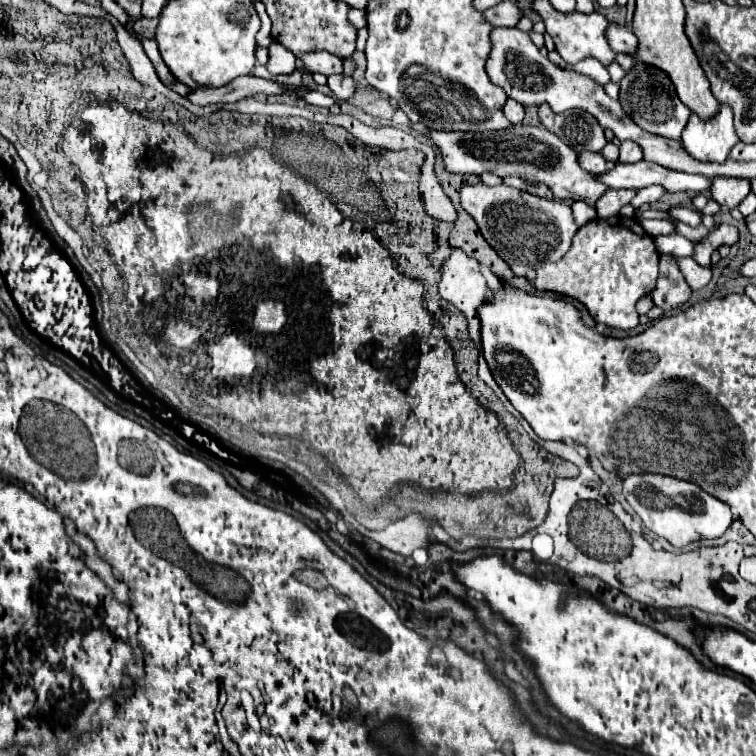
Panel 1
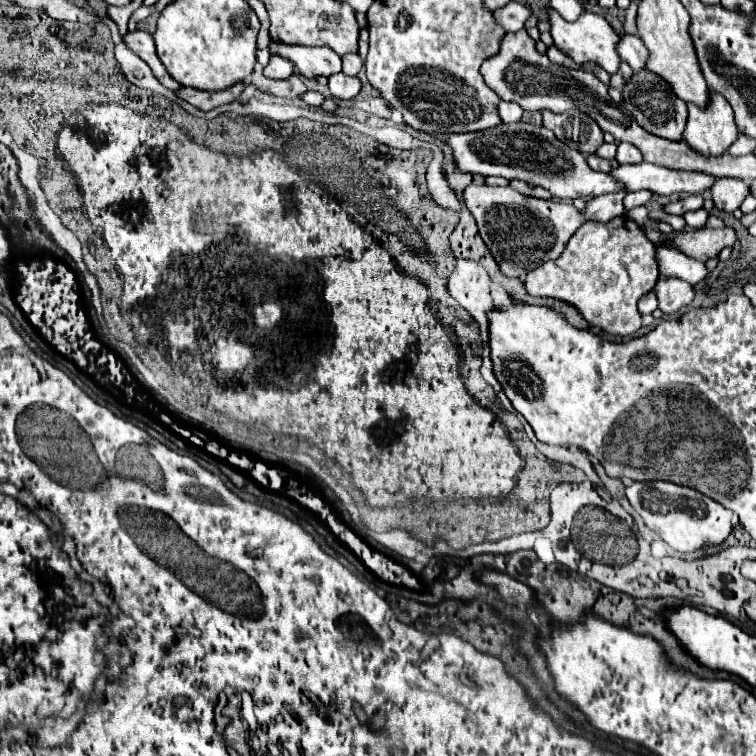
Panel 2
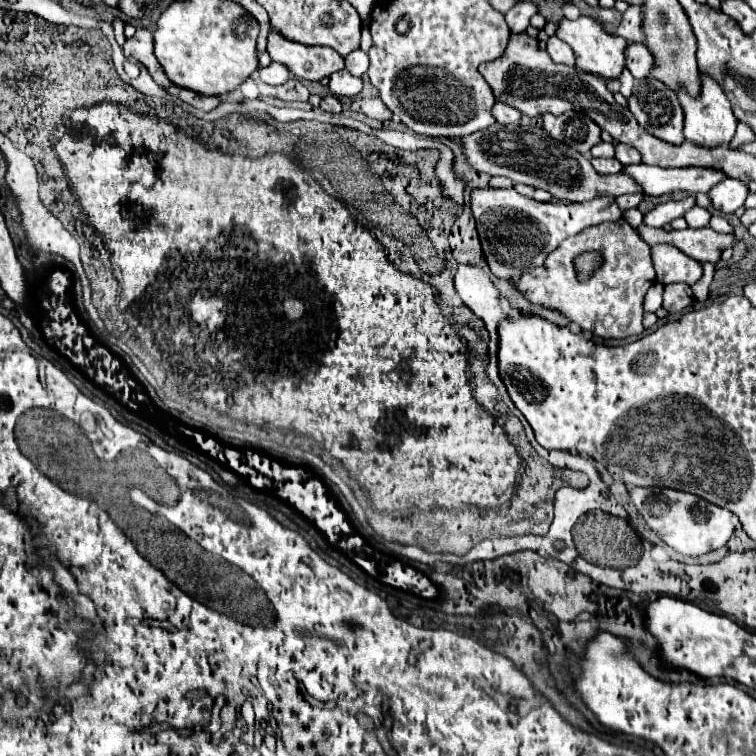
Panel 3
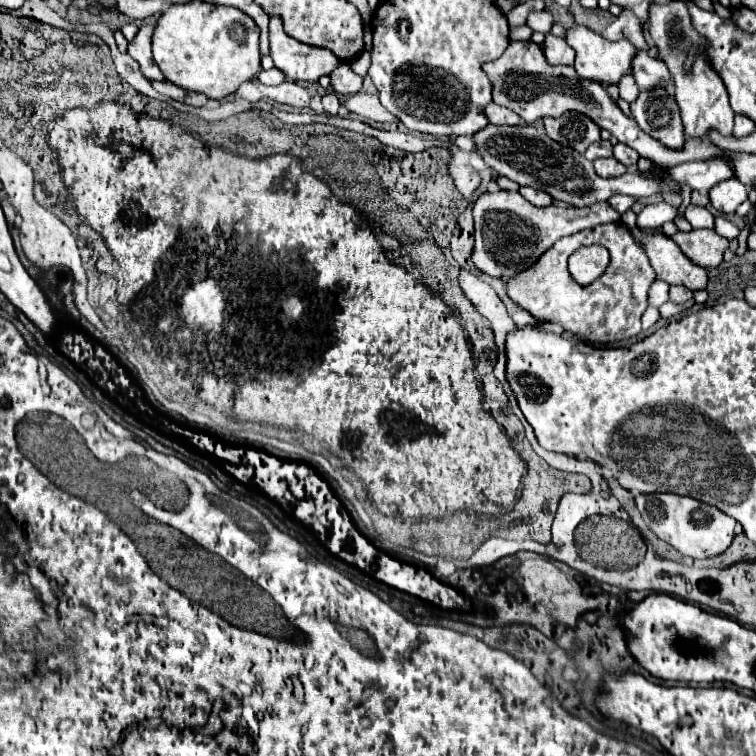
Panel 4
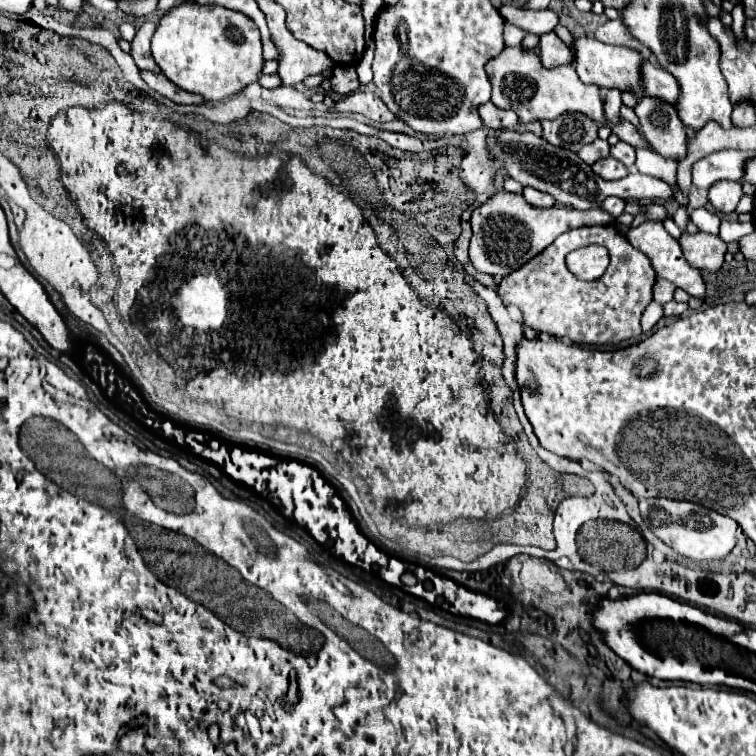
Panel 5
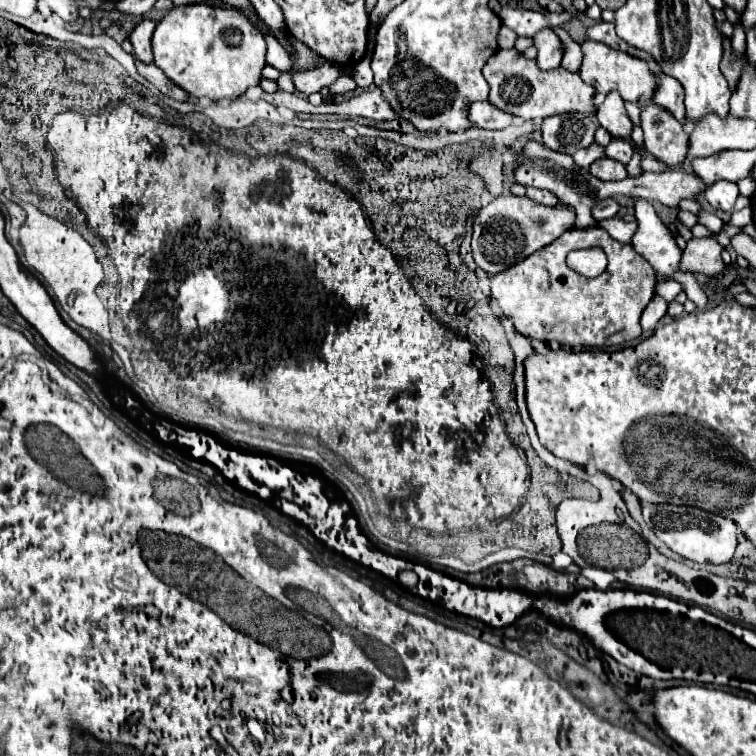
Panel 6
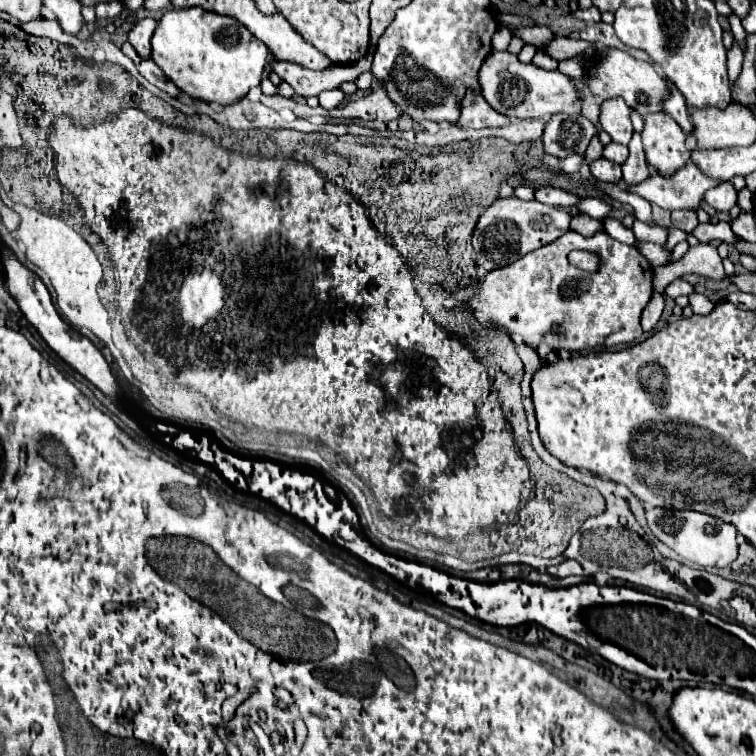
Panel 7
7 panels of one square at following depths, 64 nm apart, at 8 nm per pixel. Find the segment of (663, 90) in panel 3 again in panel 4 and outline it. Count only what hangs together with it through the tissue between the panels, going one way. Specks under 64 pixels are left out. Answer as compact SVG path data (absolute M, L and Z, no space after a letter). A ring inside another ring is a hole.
M662 86L640 90L638 98L630 104L630 110L646 134L654 136L668 148L684 146L686 138L682 132L680 108L668 90Z

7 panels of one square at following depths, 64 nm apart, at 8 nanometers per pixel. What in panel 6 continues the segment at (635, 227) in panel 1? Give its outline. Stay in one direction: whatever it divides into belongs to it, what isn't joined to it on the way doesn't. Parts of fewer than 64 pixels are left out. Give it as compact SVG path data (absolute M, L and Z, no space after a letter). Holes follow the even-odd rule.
M572 228L542 248L540 252L528 256L520 264L500 272L500 276L490 278L492 300L502 308L516 330L524 336L538 338L544 342L558 342L560 346L618 346L622 342L640 338L640 314L654 298L656 272L648 260L638 254L630 244L614 240L604 228ZM602 246L608 256L608 268L598 278L584 278L566 266L566 254L578 248Z

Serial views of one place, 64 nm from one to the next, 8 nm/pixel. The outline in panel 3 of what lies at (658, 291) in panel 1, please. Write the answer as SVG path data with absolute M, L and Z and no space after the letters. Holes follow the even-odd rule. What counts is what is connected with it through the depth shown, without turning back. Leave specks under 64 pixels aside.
M664 284L664 302L662 302L662 308L668 312L668 314L676 314L680 310L684 310L686 306L690 306L694 302L694 296L692 296L692 290L690 286L686 284Z

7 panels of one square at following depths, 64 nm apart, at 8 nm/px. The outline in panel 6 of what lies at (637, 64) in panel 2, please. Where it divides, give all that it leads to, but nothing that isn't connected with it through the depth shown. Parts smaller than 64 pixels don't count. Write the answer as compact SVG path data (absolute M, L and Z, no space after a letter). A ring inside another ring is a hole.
M656 72L656 90L652 96L654 104L664 106L666 110L670 110L674 114L676 120L680 120L682 124L686 124L684 120L684 88L680 86L680 82L664 72Z

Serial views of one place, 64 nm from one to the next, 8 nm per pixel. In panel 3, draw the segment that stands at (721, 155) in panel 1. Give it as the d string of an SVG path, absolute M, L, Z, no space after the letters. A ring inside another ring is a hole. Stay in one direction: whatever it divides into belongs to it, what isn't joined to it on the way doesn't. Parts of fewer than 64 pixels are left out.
M702 74L702 94L698 98L692 98L684 92L678 92L678 98L684 108L684 138L686 140L690 140L698 146L704 146L704 148L716 148L716 146L730 144L730 140L736 134L738 120L732 112L732 106L728 102L724 90L714 80L708 80L708 76Z

